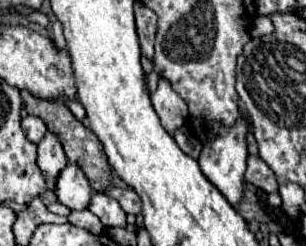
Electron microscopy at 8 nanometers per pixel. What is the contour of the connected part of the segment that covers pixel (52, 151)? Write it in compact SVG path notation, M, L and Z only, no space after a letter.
M47 133L43 137L43 141L39 143L37 165L43 171L47 189L55 191L55 179L59 177L59 171L63 171L63 167L67 165L67 157L63 153L63 147L61 147L59 139L53 133Z

